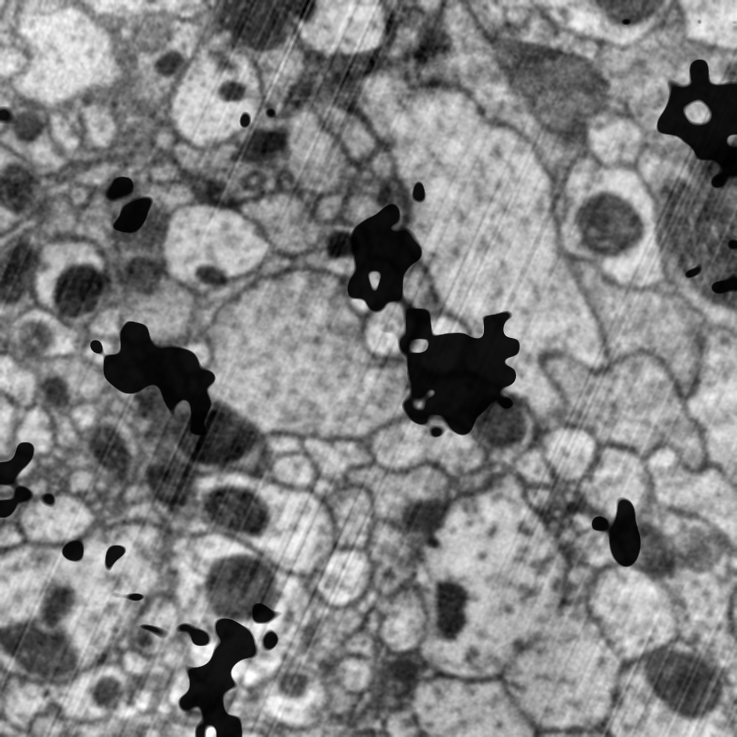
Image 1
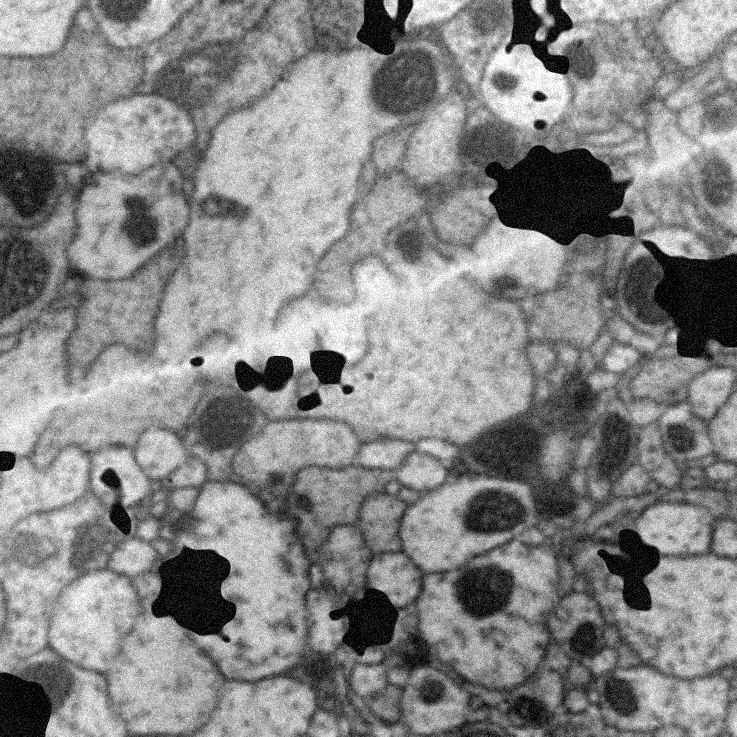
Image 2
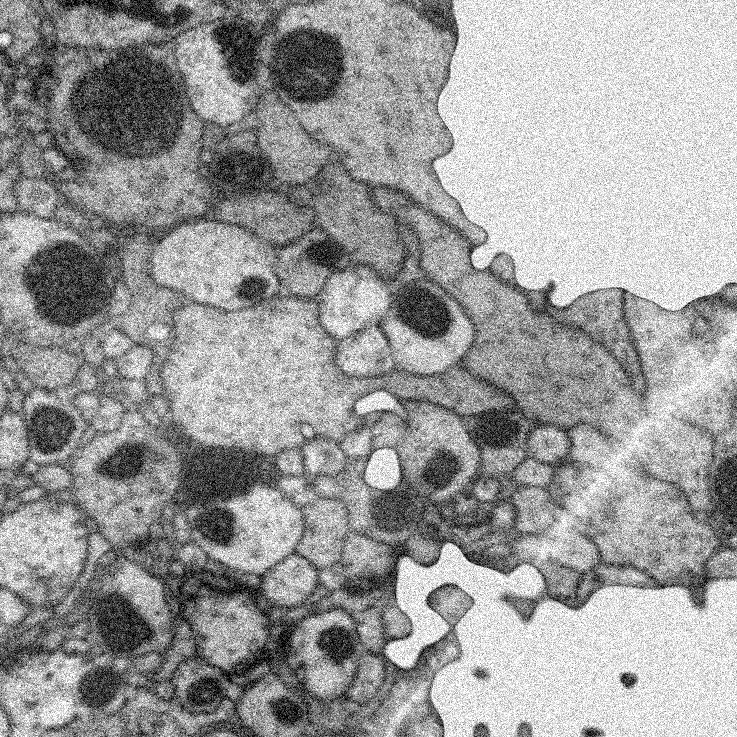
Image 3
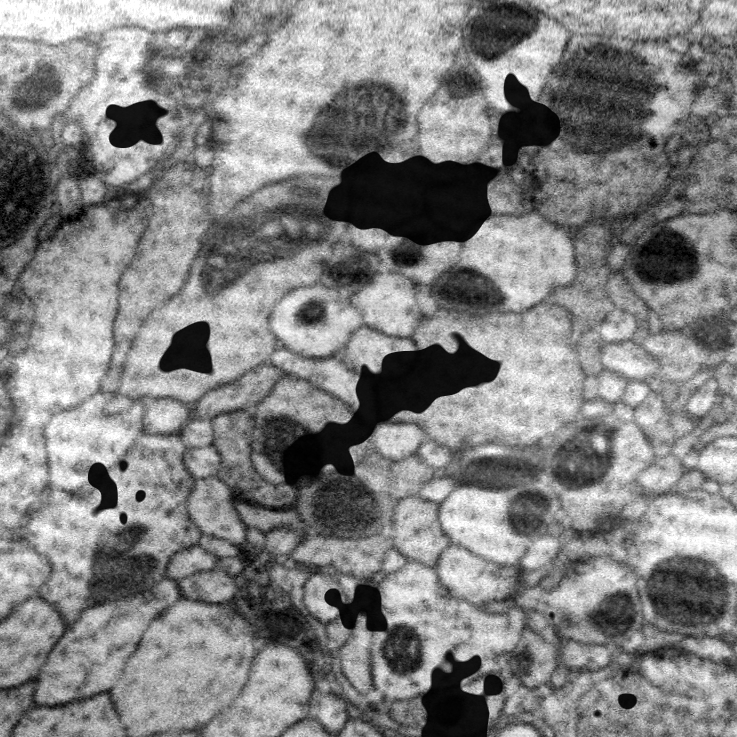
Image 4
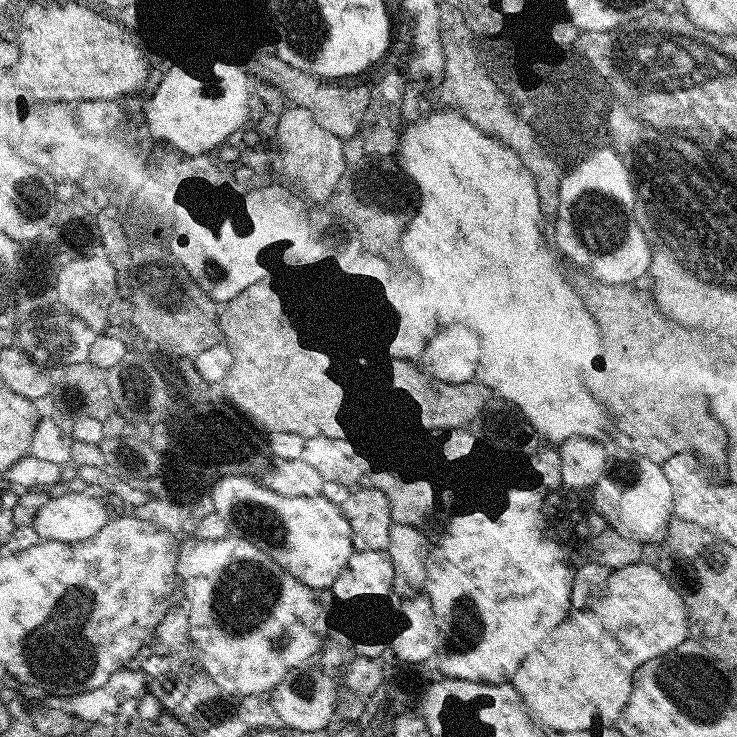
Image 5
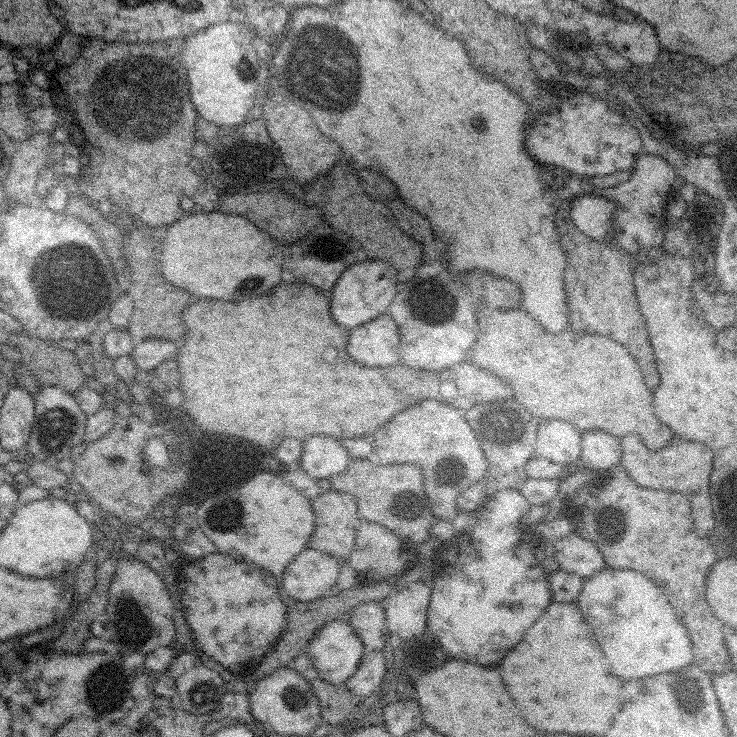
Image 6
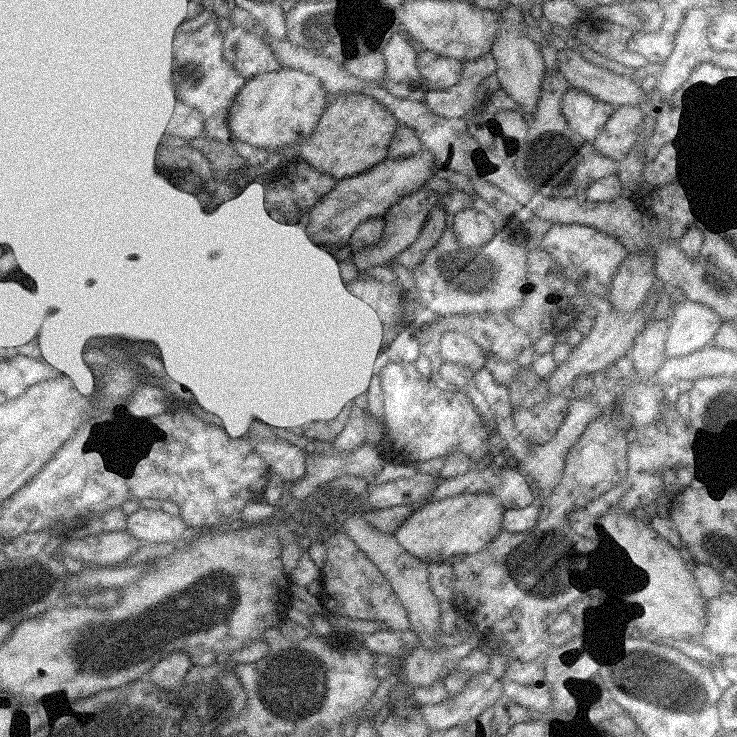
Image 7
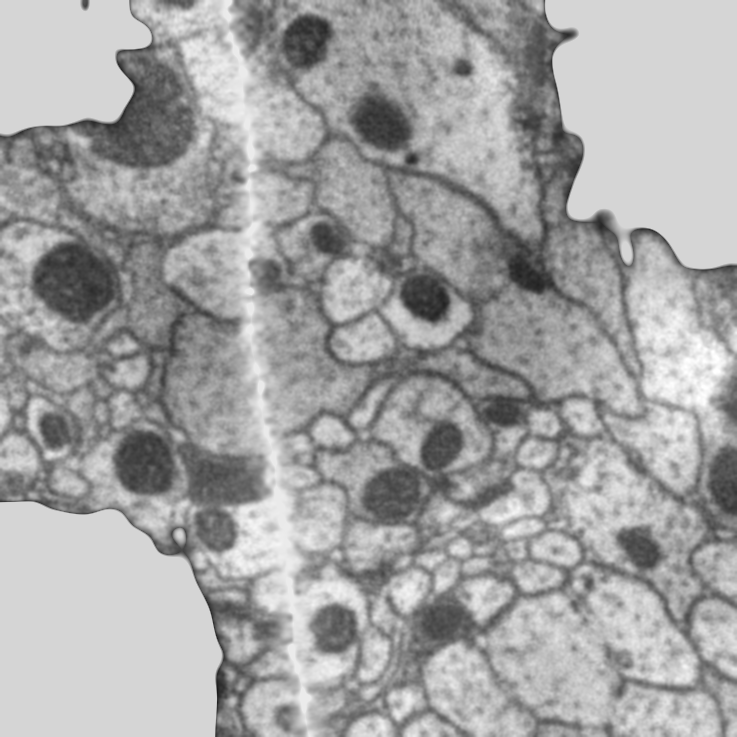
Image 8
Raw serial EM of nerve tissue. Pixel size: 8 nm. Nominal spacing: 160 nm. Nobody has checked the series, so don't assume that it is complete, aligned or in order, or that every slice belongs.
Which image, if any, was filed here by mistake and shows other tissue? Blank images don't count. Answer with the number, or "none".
7

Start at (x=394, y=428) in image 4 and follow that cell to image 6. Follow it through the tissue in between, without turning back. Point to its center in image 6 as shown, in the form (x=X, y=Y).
(x=322, y=457)

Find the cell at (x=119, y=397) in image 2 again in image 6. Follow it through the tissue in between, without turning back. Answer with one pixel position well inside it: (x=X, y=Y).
(x=592, y=380)

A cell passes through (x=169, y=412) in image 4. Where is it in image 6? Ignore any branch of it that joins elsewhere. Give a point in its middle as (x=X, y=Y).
(x=601, y=452)

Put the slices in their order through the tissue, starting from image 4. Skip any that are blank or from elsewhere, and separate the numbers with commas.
4, 8, 3, 6, 2, 1, 5

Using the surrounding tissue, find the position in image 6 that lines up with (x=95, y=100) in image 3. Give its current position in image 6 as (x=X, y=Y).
(x=100, y=94)

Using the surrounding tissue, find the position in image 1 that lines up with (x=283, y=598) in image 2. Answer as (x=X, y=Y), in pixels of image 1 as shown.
(x=444, y=594)

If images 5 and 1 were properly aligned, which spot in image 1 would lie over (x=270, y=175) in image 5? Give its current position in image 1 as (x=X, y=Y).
(x=282, y=178)

